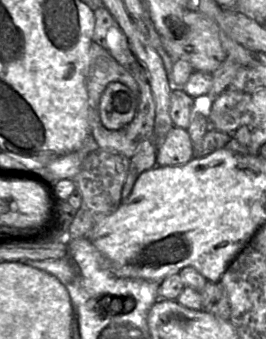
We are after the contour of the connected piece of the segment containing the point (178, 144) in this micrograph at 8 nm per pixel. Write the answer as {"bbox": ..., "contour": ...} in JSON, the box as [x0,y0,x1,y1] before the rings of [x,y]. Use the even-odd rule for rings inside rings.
{"bbox":[156,127,195,166],"contour":[[[174,127],[157,149],[156,166],[182,166],[195,156],[195,149],[187,130]]]}

